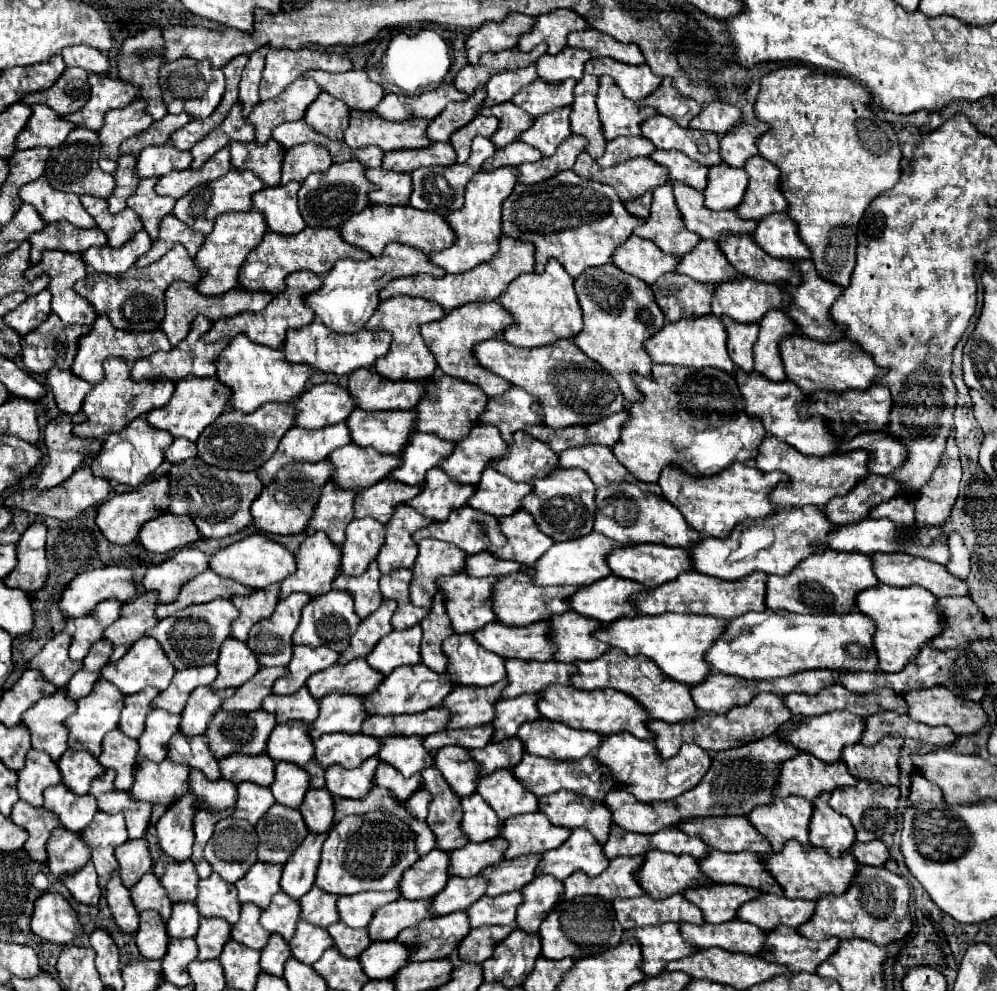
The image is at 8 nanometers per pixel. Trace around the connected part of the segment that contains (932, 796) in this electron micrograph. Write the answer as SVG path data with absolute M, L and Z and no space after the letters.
M914 774L914 776L912 776L910 802L912 802L914 806L926 804L926 802L940 804L940 802L944 802L944 796L942 796L942 790L940 790L936 784L932 784L930 780L926 780L922 774Z

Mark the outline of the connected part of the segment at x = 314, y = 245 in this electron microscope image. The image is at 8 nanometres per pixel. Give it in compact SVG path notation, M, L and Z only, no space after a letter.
M306 226L302 232L294 236L282 236L276 232L266 232L264 240L254 248L248 258L244 260L244 266L240 270L240 286L246 290L264 290L264 292L284 292L286 288L286 276L298 270L310 270L318 276L326 276L334 264L342 258L352 260L368 260L368 252L362 248L356 248L352 244L346 244L340 236L340 228L310 228Z

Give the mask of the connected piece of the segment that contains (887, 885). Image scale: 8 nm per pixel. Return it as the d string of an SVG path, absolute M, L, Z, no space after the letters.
M860 866L852 886L846 890L846 894L842 896L826 896L822 900L816 902L816 914L798 928L798 932L802 932L802 936L806 936L808 940L826 940L826 938L838 938L838 940L852 940L852 938L864 938L864 940L872 940L878 946L888 946L890 942L902 940L904 936L908 936L912 932L912 916L910 916L910 890L904 878L892 874L886 868L874 868L874 866Z

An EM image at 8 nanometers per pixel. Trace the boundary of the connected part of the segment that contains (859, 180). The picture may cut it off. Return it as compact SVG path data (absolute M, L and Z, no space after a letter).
M794 64L766 74L760 80L756 98L756 116L770 124L770 130L758 138L760 156L780 168L782 192L790 204L788 216L798 224L798 234L812 250L812 262L822 278L846 288L856 264L856 228L864 208L882 192L890 190L900 178L900 144L888 122L878 122L870 108L872 96L856 80L834 76L818 68Z

